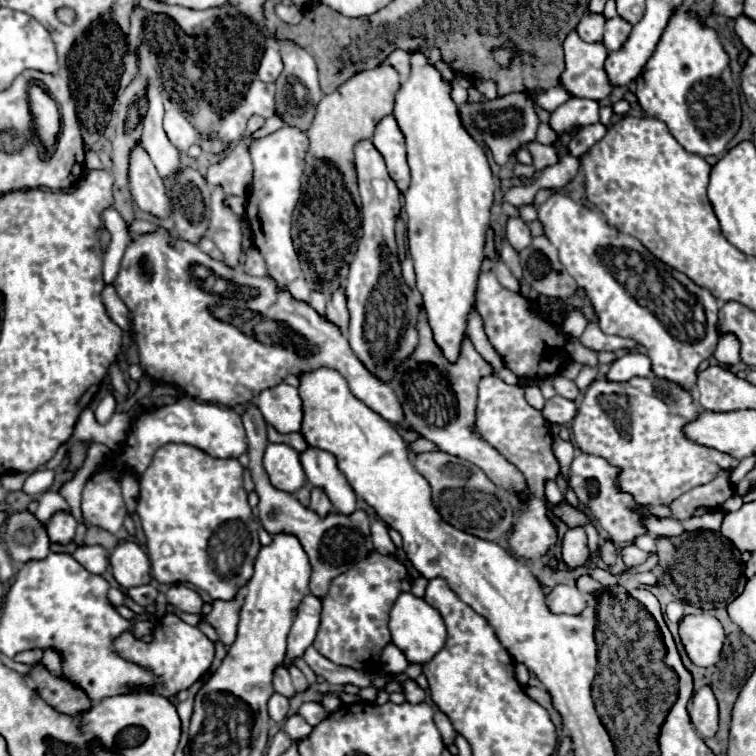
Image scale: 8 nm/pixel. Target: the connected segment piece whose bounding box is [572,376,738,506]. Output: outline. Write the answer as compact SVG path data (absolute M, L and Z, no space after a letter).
M650 376L612 382L602 378L590 382L572 430L582 452L602 456L622 468L618 486L630 492L638 504L668 506L690 488L710 482L720 468L738 466L736 458L690 442L684 436L682 426L694 420L698 412L700 406L694 404L690 392L668 380Z

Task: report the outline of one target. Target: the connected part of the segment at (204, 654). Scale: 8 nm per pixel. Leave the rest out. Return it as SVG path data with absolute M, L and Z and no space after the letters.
M166 614L158 620L152 634L152 642L142 642L132 632L122 632L114 640L114 652L124 660L142 666L146 672L150 670L162 684L164 692L158 694L172 698L178 692L188 690L210 670L210 664L214 660L214 642L208 640L206 634L200 632L196 626L190 626L180 620L176 614Z

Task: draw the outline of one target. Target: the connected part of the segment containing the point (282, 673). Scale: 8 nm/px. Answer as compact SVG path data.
M280 664L280 666L274 668L274 680L272 680L272 684L274 684L274 690L278 694L284 694L288 698L292 698L296 694L296 690L294 690L294 686L290 682L290 674L288 674L288 670L286 670L284 664Z

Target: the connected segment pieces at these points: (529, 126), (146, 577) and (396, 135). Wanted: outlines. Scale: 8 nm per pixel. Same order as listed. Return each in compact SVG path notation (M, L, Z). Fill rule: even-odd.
M514 92L514 94L508 94L504 98L484 100L484 102L478 102L478 104L468 102L466 106L460 108L460 118L462 118L464 128L470 132L470 136L480 144L484 142L490 148L496 164L500 164L500 166L522 144L536 140L538 116L536 116L536 110L534 110L534 102L528 94L522 94L522 92Z
M120 540L110 554L110 568L120 586L132 588L150 582L150 560L144 548L132 540Z
M384 116L384 120L378 122L376 132L372 136L374 146L382 152L388 172L398 184L400 192L404 192L410 184L410 168L406 162L406 148L404 148L404 136L396 124L394 116Z

